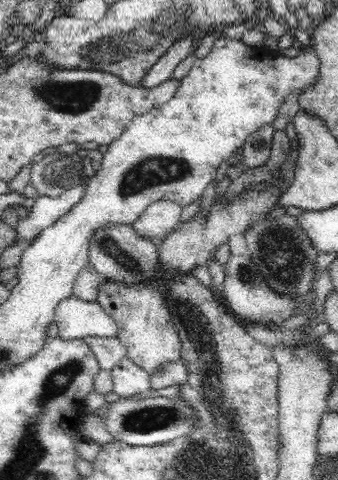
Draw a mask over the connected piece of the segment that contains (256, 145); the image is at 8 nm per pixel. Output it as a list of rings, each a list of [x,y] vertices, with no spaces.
[[[265,125],[255,135],[251,135],[246,141],[244,149],[244,158],[242,164],[238,167],[229,167],[227,169],[227,177],[233,181],[241,176],[244,171],[250,168],[263,166],[271,156],[273,146],[272,125]]]

